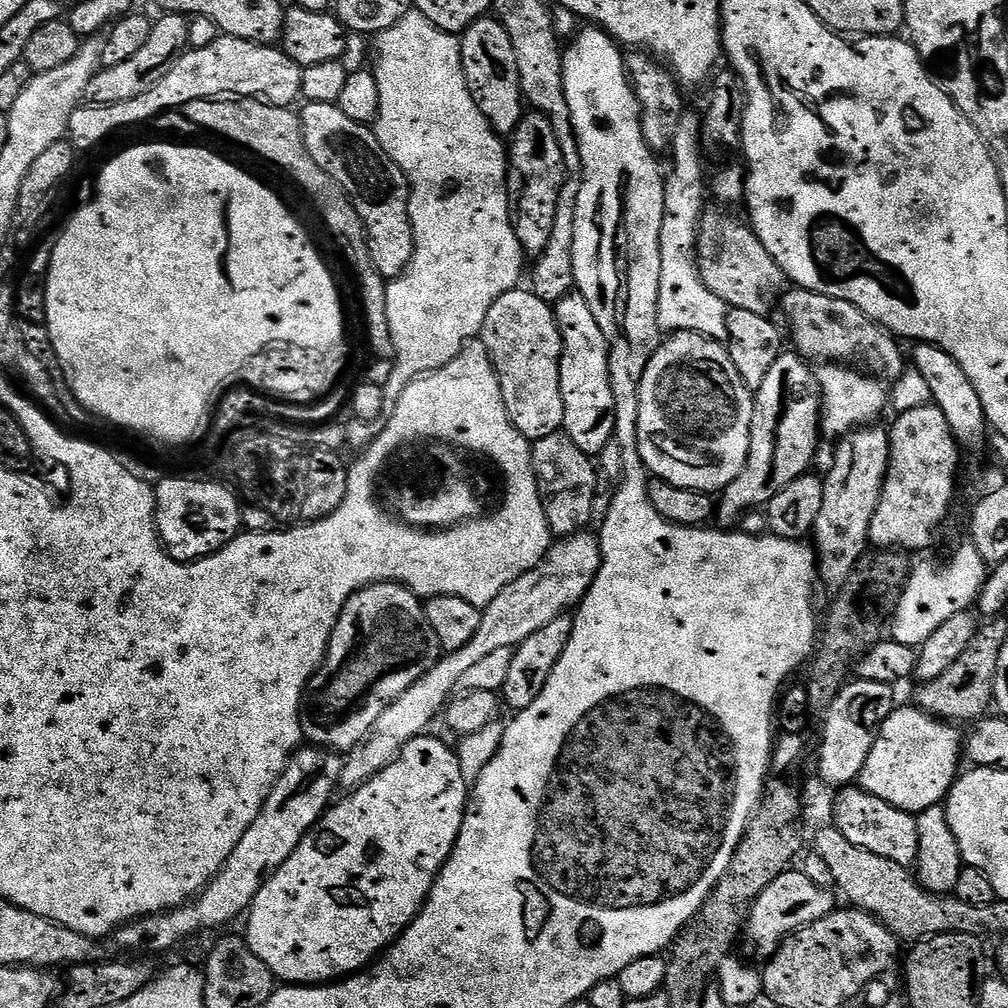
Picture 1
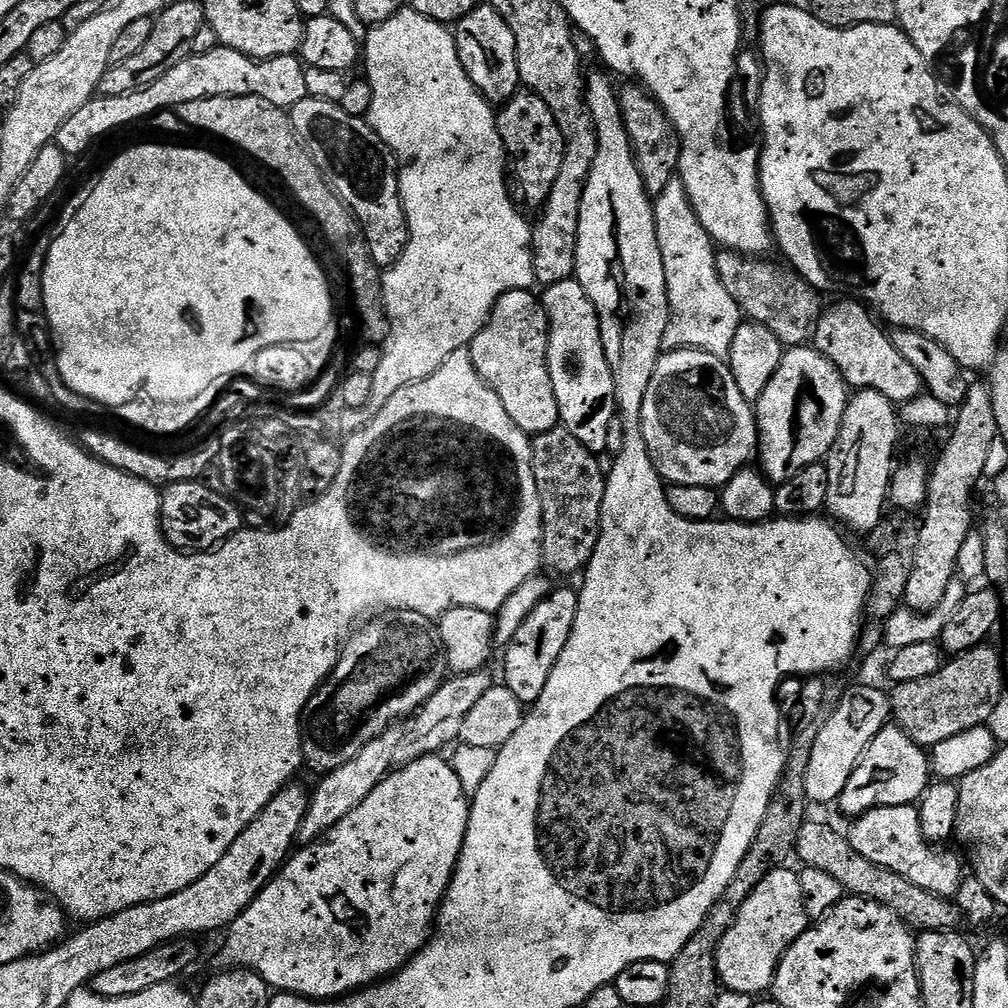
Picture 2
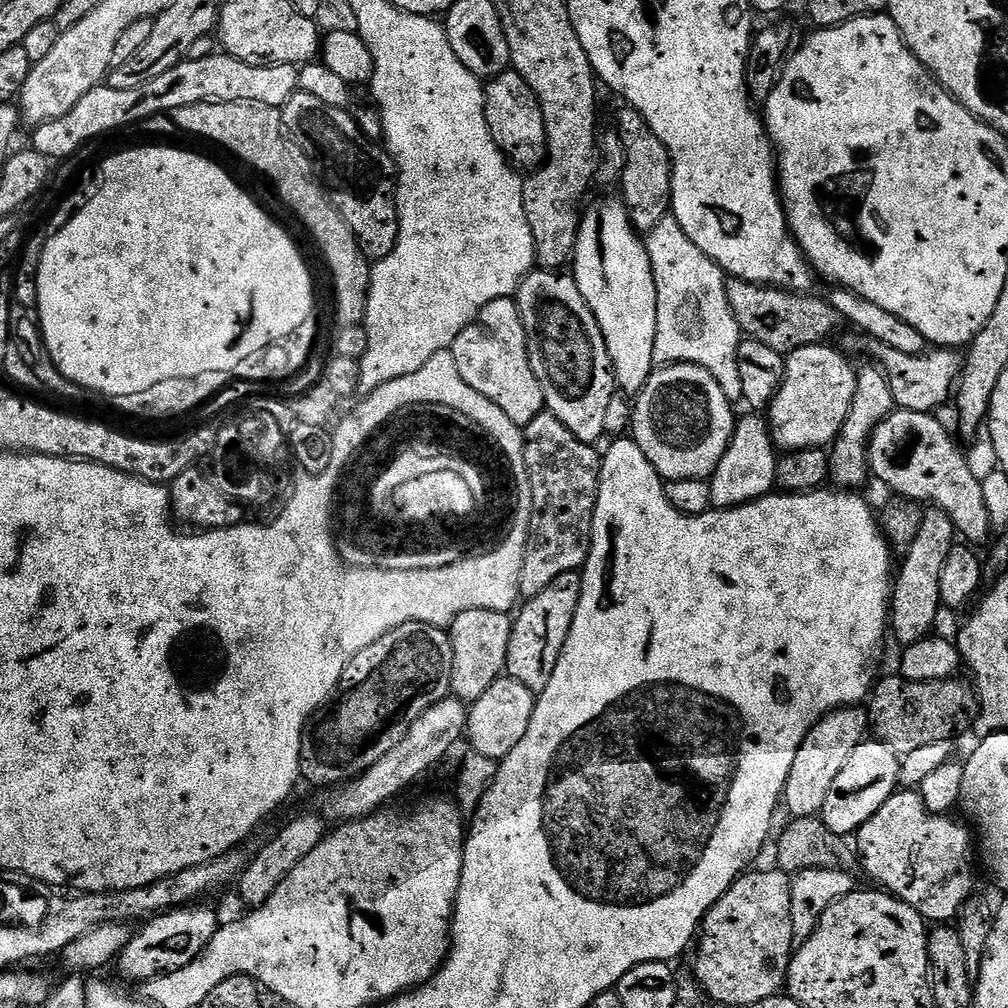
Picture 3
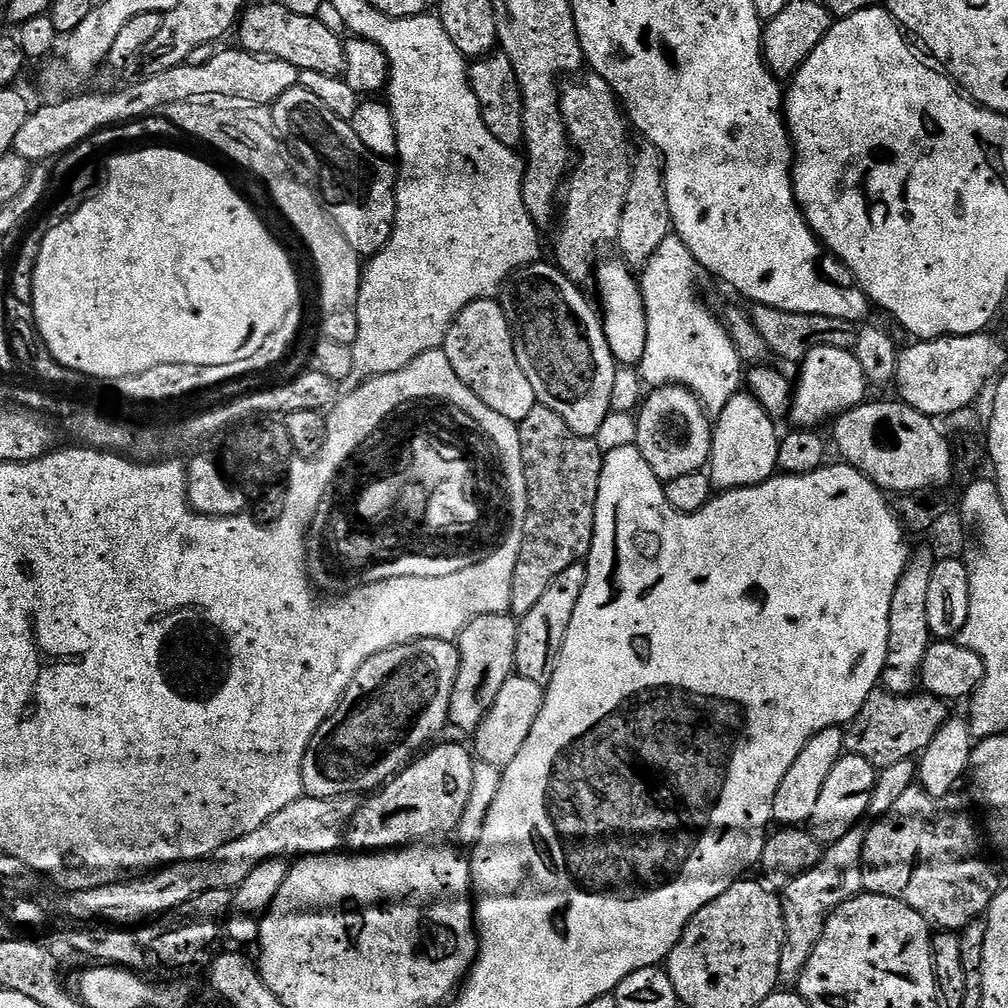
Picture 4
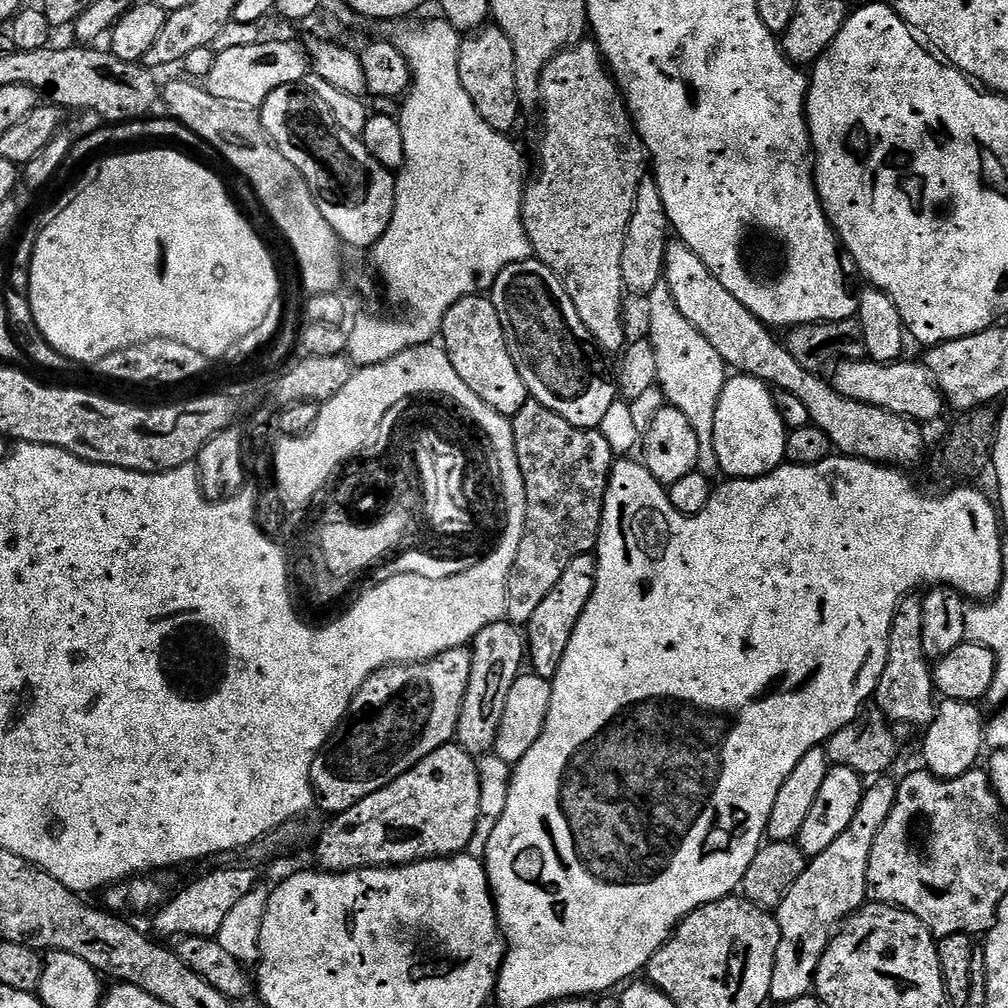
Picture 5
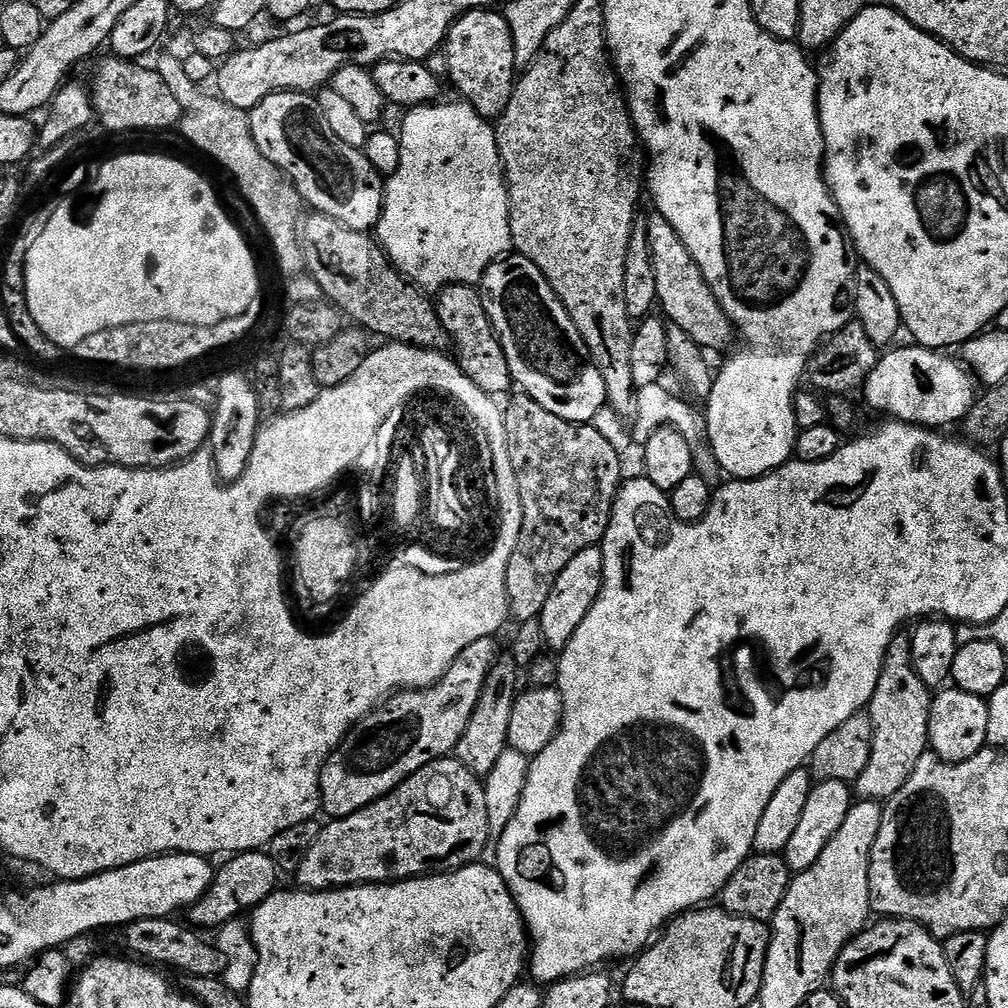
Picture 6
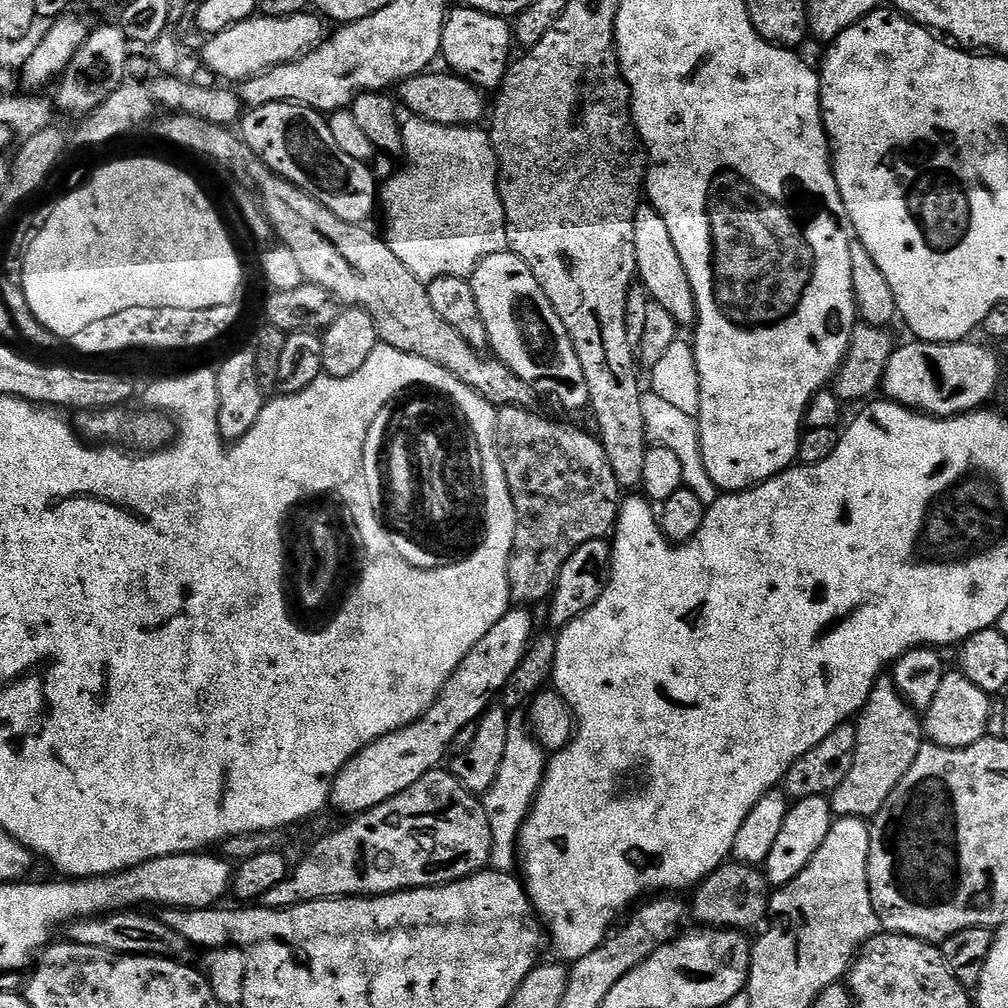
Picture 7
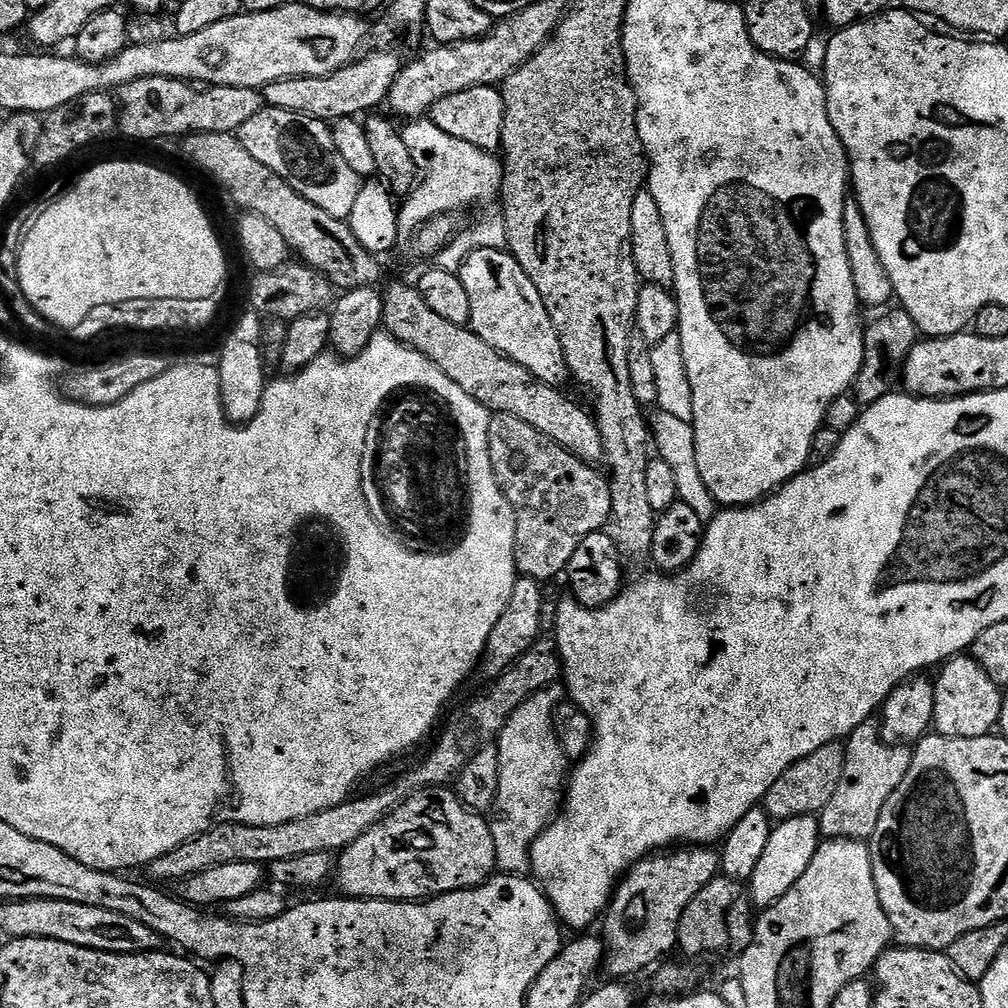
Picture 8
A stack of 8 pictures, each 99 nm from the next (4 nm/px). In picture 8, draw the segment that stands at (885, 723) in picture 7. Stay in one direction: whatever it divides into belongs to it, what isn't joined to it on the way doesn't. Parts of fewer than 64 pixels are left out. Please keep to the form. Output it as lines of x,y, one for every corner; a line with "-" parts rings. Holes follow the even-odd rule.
869,722
858,726
846,740
848,760
842,766
842,779
838,781
838,790
830,797
830,802
818,814
820,835
824,840
862,840
871,841
874,830
878,826
878,818
882,818
882,806
902,786
902,778
906,778
906,770
910,770
912,748
902,744
887,744
880,736
880,729

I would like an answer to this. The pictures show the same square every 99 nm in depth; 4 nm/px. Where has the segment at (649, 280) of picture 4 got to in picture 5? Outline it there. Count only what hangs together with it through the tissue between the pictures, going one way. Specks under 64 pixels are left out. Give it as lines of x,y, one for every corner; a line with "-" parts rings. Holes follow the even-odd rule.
661,282
657,288
646,297
648,303
648,332
647,339
651,340
654,346
654,355
658,362
657,385
664,394
665,401
684,414
687,421
694,429
698,437
698,462
696,471
706,477
707,480
715,481
721,477
720,463
718,462
717,450
714,449
714,416
717,414
718,398
722,394
724,384
730,378
729,369
726,367
722,354
706,342
706,338
686,318
682,316
682,310
674,306
674,298
670,294
667,284

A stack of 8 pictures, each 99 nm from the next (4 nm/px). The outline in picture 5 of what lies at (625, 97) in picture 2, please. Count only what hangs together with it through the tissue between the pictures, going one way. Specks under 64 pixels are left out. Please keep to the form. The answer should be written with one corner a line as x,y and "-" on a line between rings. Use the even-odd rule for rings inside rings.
646,176
635,194
635,210
627,227
626,242
622,248
622,278
625,291
647,297
663,281
665,250
670,238
668,215
661,191
653,177

